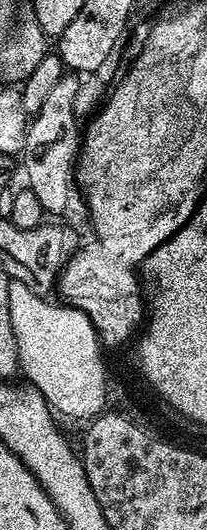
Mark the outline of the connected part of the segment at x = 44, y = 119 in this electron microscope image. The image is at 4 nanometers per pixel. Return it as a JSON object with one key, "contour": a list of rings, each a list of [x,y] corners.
{"contour":[[[64,75],[48,92],[41,109],[28,122],[25,159],[27,187],[39,199],[46,214],[61,213],[69,205],[69,188],[75,185],[75,166],[79,156],[79,118],[75,115],[75,95],[81,81],[76,76]]]}

